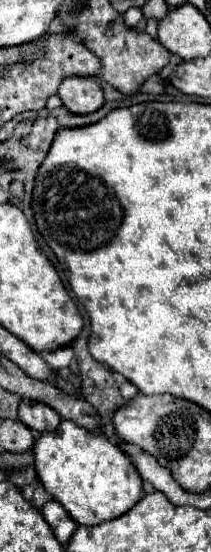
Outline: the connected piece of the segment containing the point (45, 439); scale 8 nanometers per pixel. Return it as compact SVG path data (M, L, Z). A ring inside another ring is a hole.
M61 420L59 428L53 432L43 432L33 446L33 454L41 484L57 502L61 502L77 524L95 526L119 518L143 496L141 476L119 446L71 420Z

